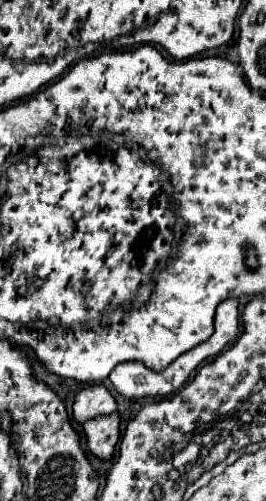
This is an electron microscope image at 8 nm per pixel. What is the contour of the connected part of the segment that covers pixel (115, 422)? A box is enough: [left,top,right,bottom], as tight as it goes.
[83,412,119,460]

